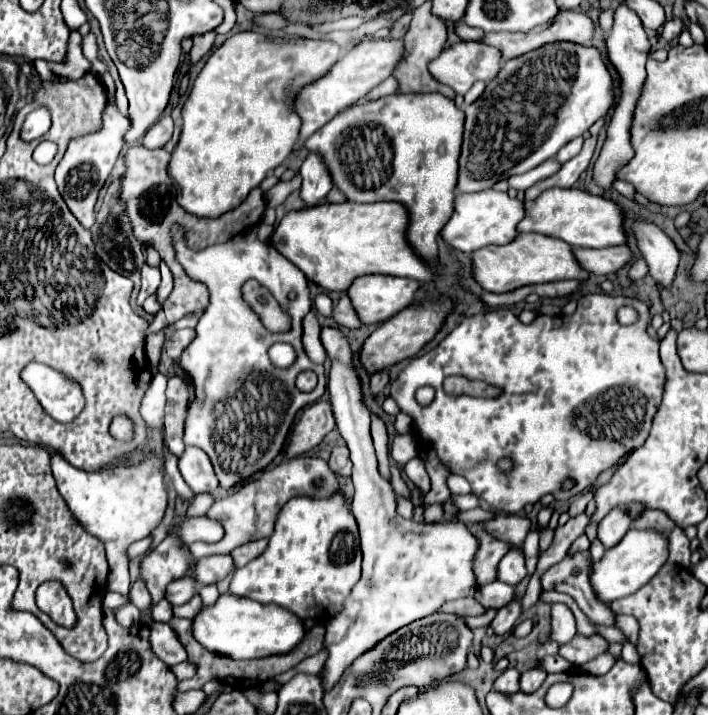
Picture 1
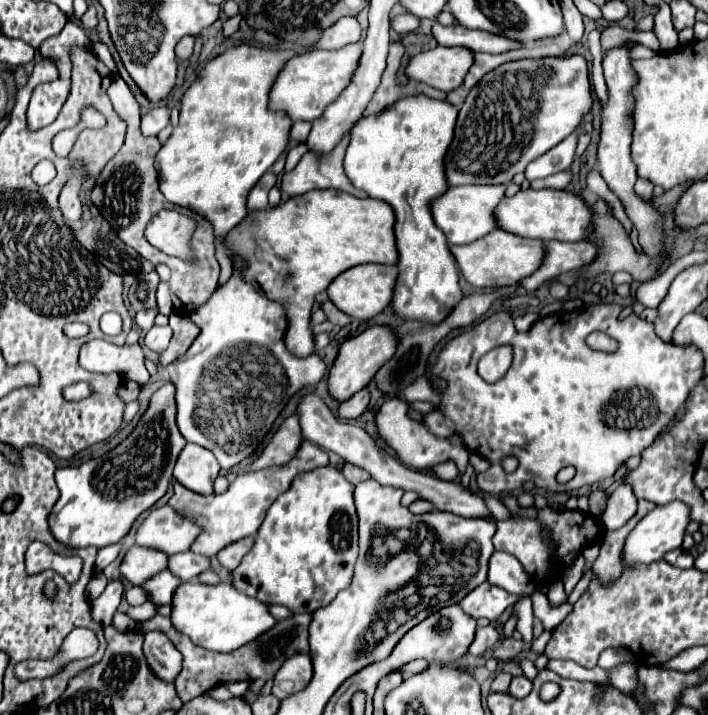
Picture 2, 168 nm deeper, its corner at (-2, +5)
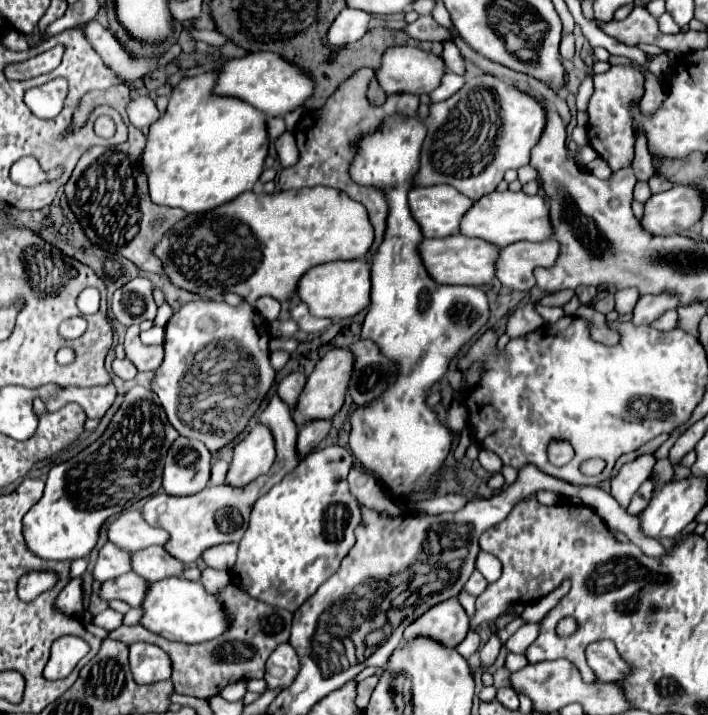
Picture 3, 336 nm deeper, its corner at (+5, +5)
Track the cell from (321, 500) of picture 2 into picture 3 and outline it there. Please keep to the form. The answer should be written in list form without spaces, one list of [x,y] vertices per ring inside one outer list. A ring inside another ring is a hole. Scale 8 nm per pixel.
[[[340,445],[316,449],[314,453],[304,457],[300,465],[290,475],[286,475],[284,481],[274,485],[264,497],[254,503],[250,525],[238,547],[236,565],[230,571],[234,585],[238,585],[242,591],[248,591],[248,595],[258,601],[294,613],[306,599],[316,593],[316,589],[326,579],[330,579],[338,571],[342,559],[354,545],[354,527],[360,523],[358,501],[348,491],[346,483],[346,475],[352,463],[352,453],[348,453]]]

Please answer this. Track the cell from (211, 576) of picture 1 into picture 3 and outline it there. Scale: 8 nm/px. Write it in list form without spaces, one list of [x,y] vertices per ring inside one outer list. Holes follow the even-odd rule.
[[[148,547],[132,555],[132,569],[154,583],[174,575],[180,577],[184,573],[184,563],[172,557],[164,547]]]

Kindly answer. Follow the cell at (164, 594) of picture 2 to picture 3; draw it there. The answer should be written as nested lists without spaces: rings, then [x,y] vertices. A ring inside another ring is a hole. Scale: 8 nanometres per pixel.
[[[130,571],[128,575],[102,583],[100,597],[106,601],[112,601],[112,599],[126,601],[130,607],[142,607],[148,593],[148,585],[150,583],[144,577],[134,575],[134,571]]]

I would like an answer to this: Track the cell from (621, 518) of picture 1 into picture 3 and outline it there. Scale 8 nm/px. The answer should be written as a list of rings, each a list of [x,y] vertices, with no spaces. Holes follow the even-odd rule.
[[[640,455],[638,459],[626,463],[618,477],[612,481],[612,489],[610,489],[610,495],[616,499],[616,503],[620,507],[628,507],[630,501],[632,501],[632,495],[638,491],[638,487],[650,477],[652,473],[652,467],[656,463],[656,457],[654,455]]]

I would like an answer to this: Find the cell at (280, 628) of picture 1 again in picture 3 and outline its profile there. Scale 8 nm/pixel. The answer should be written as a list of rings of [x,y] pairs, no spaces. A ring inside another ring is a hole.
[[[168,577],[160,583],[150,583],[148,599],[144,601],[142,609],[142,625],[168,641],[206,643],[224,635],[232,625],[232,619],[228,617],[224,603],[216,595],[204,591],[202,583],[188,581],[184,577]]]

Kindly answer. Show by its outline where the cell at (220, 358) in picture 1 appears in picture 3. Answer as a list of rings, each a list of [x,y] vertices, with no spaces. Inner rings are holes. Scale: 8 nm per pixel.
[[[204,299],[188,303],[176,311],[166,325],[164,361],[152,379],[152,391],[160,397],[172,427],[188,439],[202,441],[210,453],[232,443],[248,427],[248,421],[260,409],[260,403],[266,399],[266,393],[276,381],[278,371],[270,365],[268,343],[270,327],[248,301],[232,307],[222,301]]]

